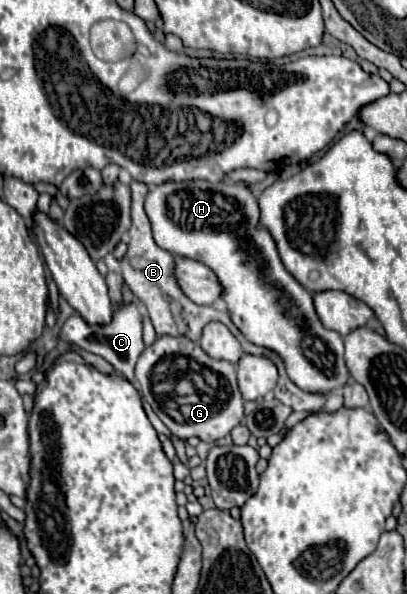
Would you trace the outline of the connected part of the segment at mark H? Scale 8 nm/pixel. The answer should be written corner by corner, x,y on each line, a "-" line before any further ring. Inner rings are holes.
206,180
164,182
150,188
144,200
144,210
150,218
154,240
158,240
160,248
166,248
168,252
184,258
198,260
212,268
224,288
222,300
230,310
234,326
244,334
248,342
276,352
284,360
288,378
300,390
312,394
332,394
342,390
350,382
350,372
344,364
342,336
322,326
314,310
312,294
302,284
298,284
298,280
294,280
294,276
284,268
270,232
258,228
258,204
254,194
244,184
212,184

